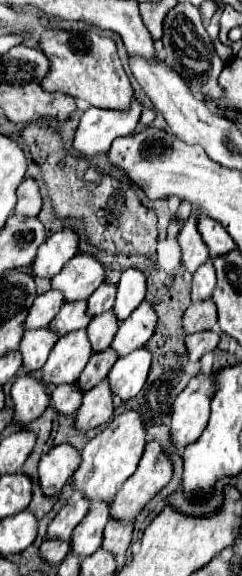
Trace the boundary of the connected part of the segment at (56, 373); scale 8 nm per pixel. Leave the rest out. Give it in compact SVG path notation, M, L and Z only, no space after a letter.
M86 330L70 332L68 336L62 336L40 372L40 382L48 388L60 386L60 384L74 384L84 370L86 362L92 356L92 348L86 336Z

